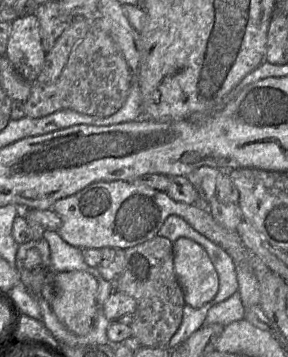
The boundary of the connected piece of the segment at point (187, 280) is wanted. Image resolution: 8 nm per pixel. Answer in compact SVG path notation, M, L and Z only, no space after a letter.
M181 237L173 242L174 270L184 292L185 303L199 309L218 292L219 278L206 250Z

